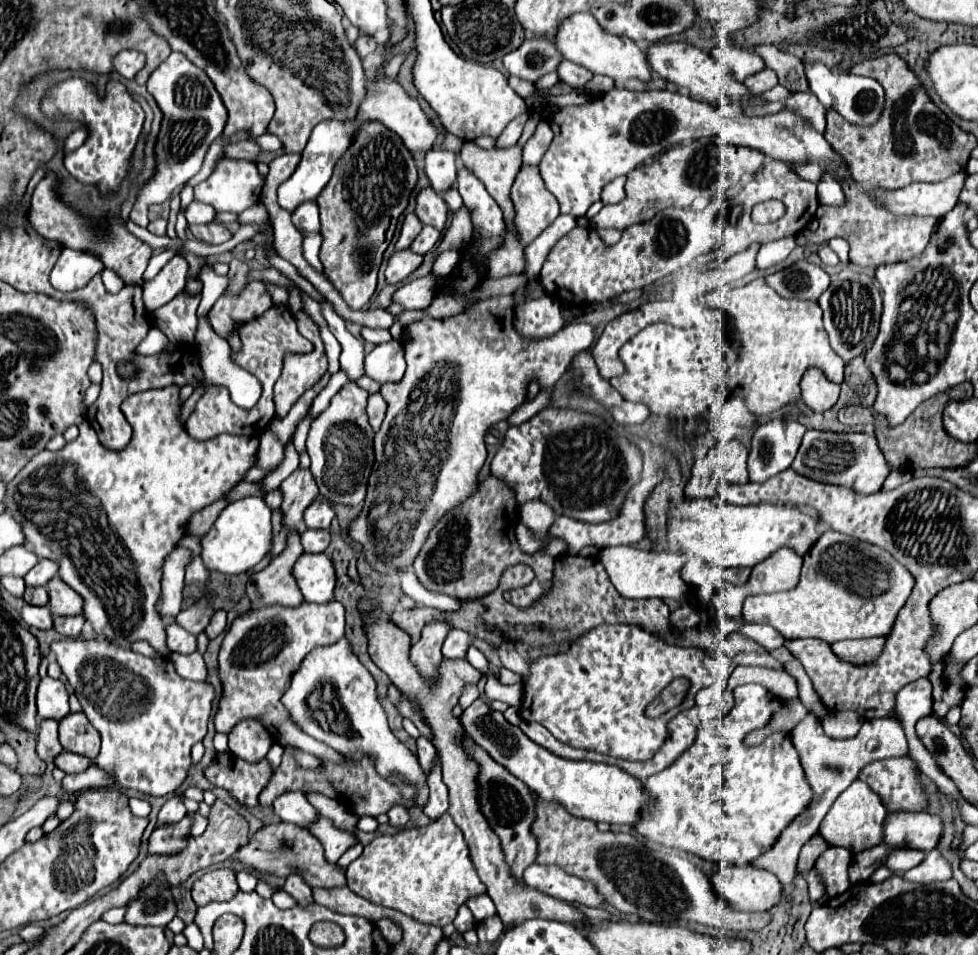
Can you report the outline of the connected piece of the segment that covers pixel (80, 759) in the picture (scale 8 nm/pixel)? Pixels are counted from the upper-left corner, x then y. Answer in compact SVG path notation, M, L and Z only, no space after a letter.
M61 752L55 758L55 766L61 768L65 774L77 774L77 772L85 772L89 768L91 760L79 754L71 754L71 752Z

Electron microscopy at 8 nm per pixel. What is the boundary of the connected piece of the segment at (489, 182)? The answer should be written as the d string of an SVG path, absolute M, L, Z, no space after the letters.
M465 142L459 152L461 162L469 170L473 170L479 180L483 180L489 194L495 198L495 202L499 202L499 208L503 210L503 218L507 224L511 224L513 218L509 188L521 168L521 152L523 148L519 144L509 148L483 150L475 142Z

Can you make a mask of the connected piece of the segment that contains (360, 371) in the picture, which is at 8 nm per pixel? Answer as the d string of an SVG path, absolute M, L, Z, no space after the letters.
M323 304L321 312L327 320L329 330L333 332L333 336L339 340L341 344L341 356L339 356L339 364L341 370L347 374L347 378L351 382L357 382L361 376L365 376L365 368L363 368L363 360L365 360L365 350L363 350L363 340L355 338L347 328L345 322L333 312L331 304Z

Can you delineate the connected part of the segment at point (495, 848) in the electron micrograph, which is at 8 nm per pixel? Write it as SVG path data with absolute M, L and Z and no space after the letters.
M361 598L359 600L359 612L365 614L365 636L367 636L367 644L369 644L369 656L375 662L377 668L381 668L389 680L401 690L405 692L407 698L411 698L411 702L415 702L421 710L423 722L427 726L431 726L433 732L433 744L439 752L441 758L441 768L443 768L443 782L449 788L449 814L453 816L455 824L463 830L465 834L465 842L469 846L471 852L471 860L475 864L475 870L481 878L481 882L487 886L487 894L491 896L491 900L497 906L497 914L501 916L503 924L515 928L525 920L531 918L545 918L545 920L557 920L557 922L567 922L573 926L583 928L587 924L587 918L581 910L573 908L571 904L563 902L563 900L555 900L527 884L521 884L513 878L511 868L505 862L505 854L499 842L499 836L493 832L493 828L489 826L487 818L481 812L481 804L479 804L479 764L467 754L467 750L463 746L457 744L459 736L465 736L465 730L461 726L461 720L455 718L451 712L453 708L459 704L459 696L463 694L463 688L467 684L477 684L481 680L481 672L477 672L467 660L441 660L439 664L439 674L435 680L427 680L423 678L417 668L413 666L413 662L409 660L409 650L411 650L411 638L409 634L395 626L389 618L377 620L371 618L369 614L373 614L379 608L379 602L373 598Z

